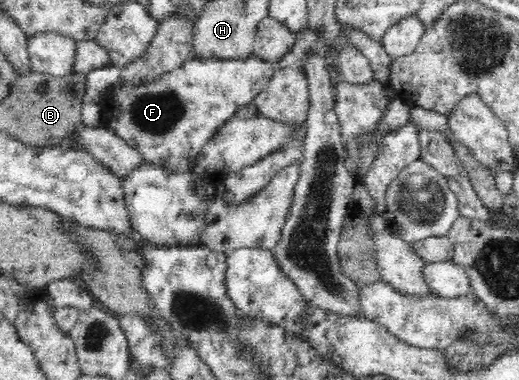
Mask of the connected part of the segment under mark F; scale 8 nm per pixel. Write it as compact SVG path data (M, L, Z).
M306 27L297 31L297 43L278 65L263 61L255 55L249 58L221 59L215 56L191 56L180 66L171 68L161 75L155 76L152 80L121 80L108 87L100 99L100 106L103 110L103 123L115 129L133 149L142 155L146 162L164 167L174 172L189 172L194 166L194 159L197 157L201 147L213 135L217 128L229 119L234 111L237 111L241 104L246 104L255 99L256 95L268 85L272 73L278 67L285 64L291 66L303 66L305 63L305 48L313 44L319 54L324 57L324 45L322 41Z

